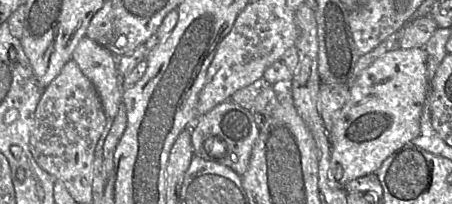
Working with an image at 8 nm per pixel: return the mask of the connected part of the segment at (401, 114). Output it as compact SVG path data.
M423 48L388 50L356 78L330 132L330 171L339 186L376 173L390 155L419 135L426 94L427 53Z

